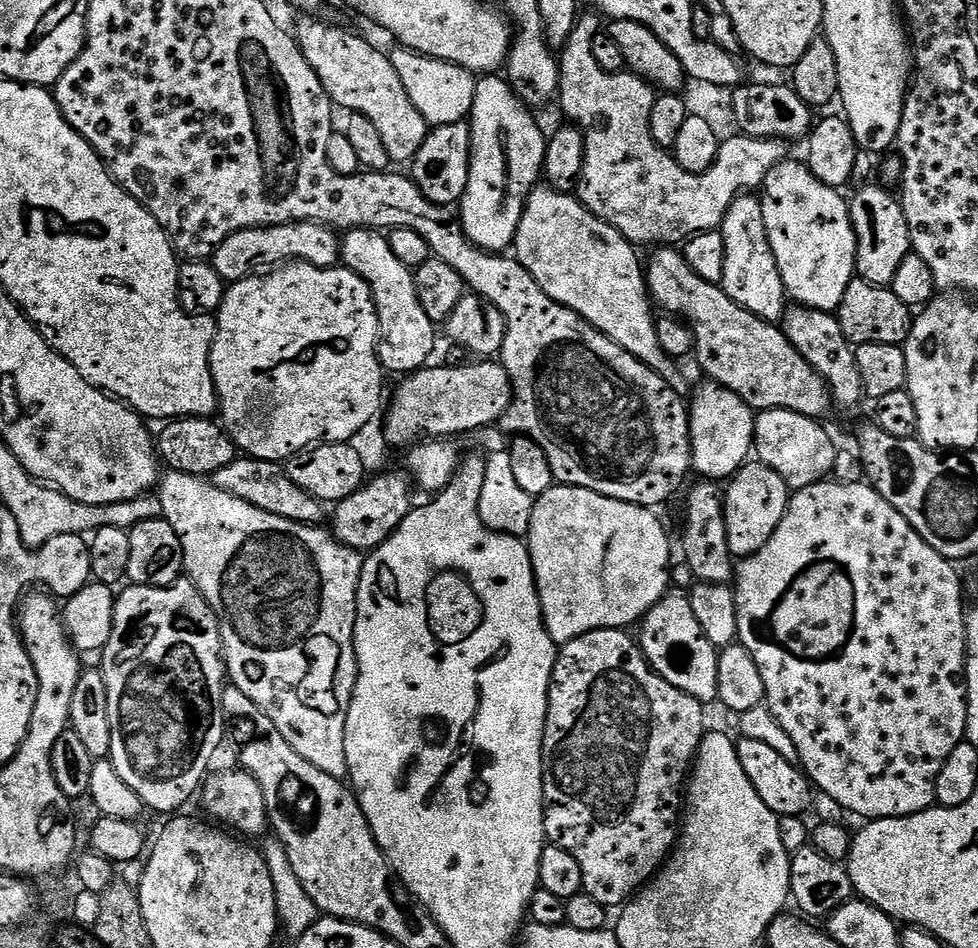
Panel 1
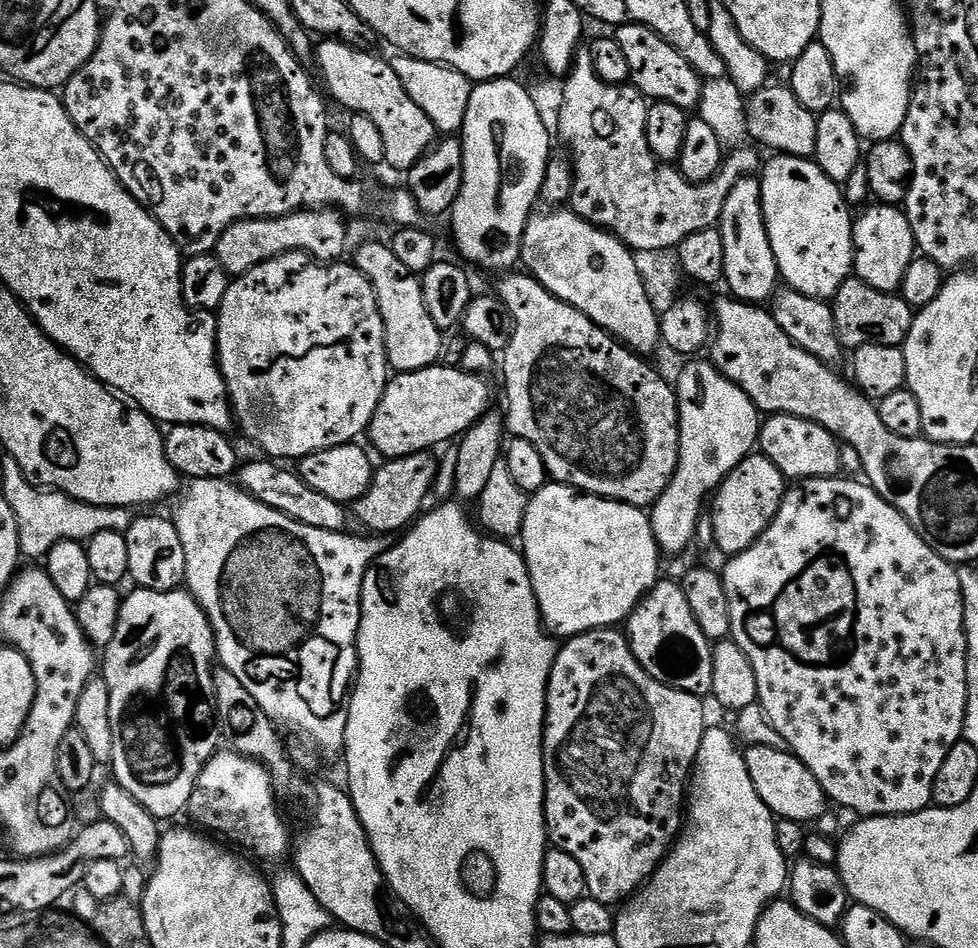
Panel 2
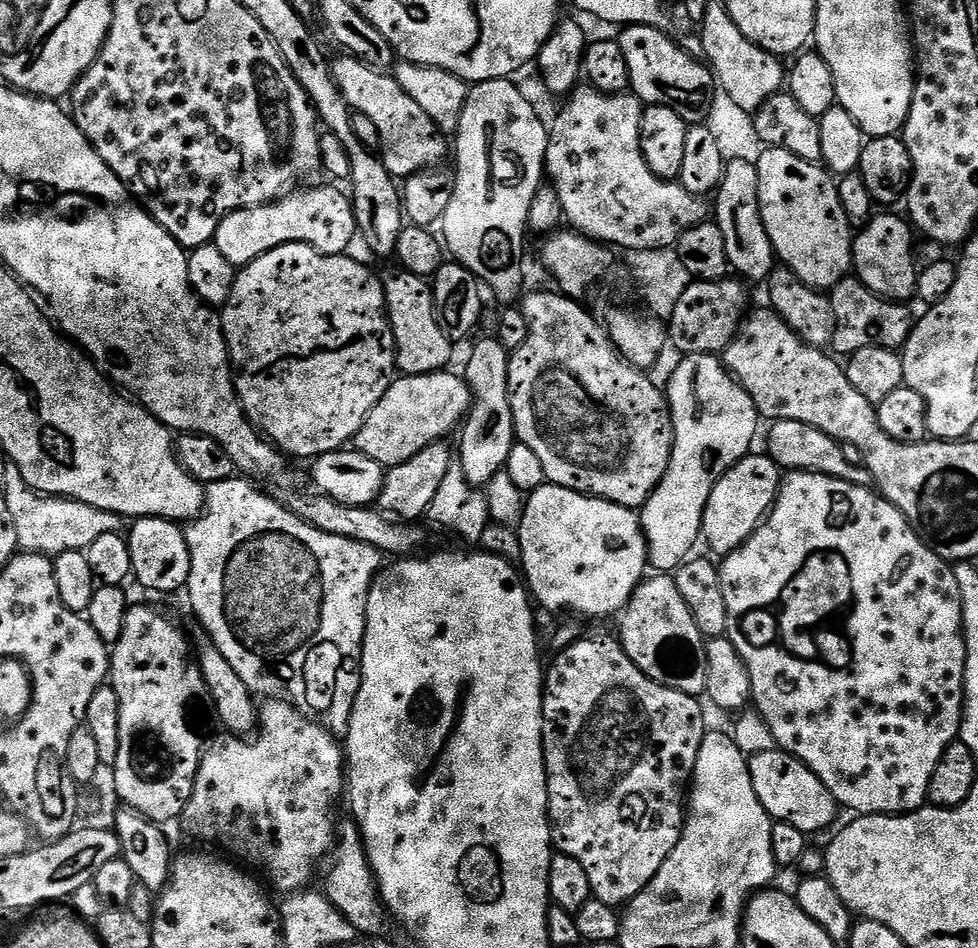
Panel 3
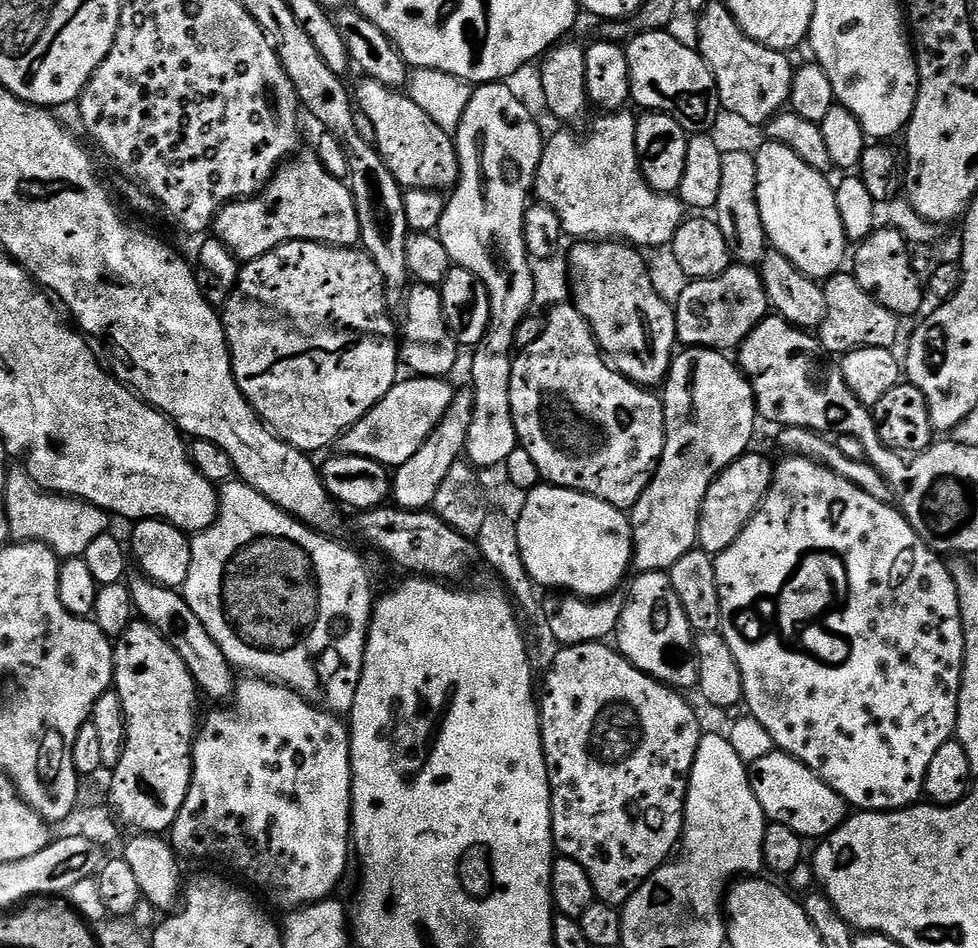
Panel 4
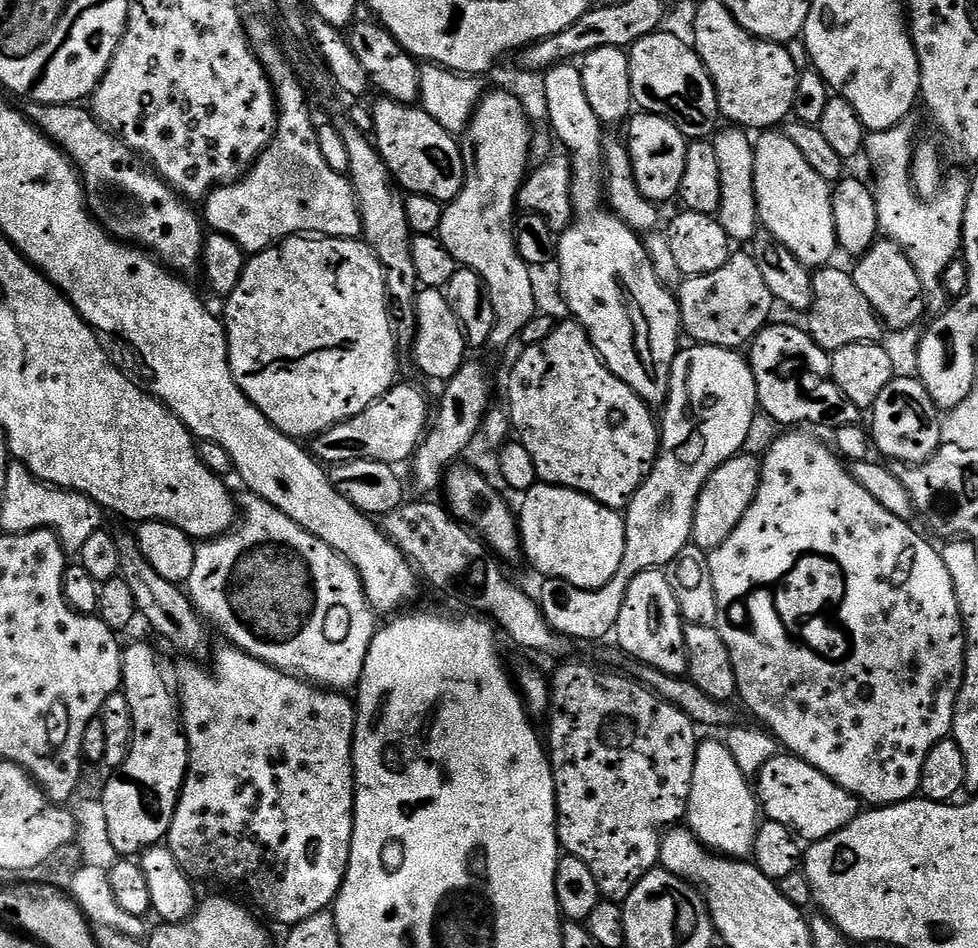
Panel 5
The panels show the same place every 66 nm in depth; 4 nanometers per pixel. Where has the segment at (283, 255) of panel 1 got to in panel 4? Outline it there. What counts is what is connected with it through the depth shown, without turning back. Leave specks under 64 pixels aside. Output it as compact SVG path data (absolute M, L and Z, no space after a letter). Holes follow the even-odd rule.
M315 151L303 152L285 160L262 191L232 201L217 214L215 239L223 242L237 260L257 260L289 240L314 240L338 248L356 248L360 244L358 210L354 210L351 188L324 169Z

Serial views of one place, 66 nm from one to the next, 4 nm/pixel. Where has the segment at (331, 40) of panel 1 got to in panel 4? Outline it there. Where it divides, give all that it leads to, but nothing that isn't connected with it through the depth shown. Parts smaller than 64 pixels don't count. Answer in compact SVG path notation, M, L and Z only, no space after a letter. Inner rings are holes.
M364 78L361 81L361 84L354 88L355 103L359 111L364 112L366 118L370 118L370 122L374 122L376 131L374 143L380 149L380 157L386 162L390 174L394 174L400 187L405 190L413 188L451 190L455 188L460 180L460 163L456 153L456 142L450 133L442 130L442 126L438 126L438 122L434 122L434 118L430 118L430 114L426 114L426 110L421 110L418 102L411 100L403 91L387 88L385 84L377 80Z

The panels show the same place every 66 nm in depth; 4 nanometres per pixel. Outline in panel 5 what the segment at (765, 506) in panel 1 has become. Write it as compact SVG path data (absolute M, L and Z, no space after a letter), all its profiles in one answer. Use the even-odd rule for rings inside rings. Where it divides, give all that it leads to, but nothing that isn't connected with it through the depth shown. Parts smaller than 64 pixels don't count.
M739 454L730 457L710 474L705 485L702 486L701 493L698 494L697 506L693 512L691 543L697 544L703 552L709 553L722 546L726 538L730 538L734 526L742 522L742 514L750 510L750 502L754 502L760 485L761 463L759 456Z

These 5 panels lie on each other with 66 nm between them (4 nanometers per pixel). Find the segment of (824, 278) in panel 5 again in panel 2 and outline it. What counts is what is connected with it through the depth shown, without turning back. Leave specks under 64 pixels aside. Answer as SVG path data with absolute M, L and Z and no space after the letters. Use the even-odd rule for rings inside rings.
M855 278L842 282L830 303L836 333L840 339L841 349L844 350L855 350L867 344L899 348L907 338L912 325L914 309L901 296L891 292L879 292L866 286L866 282Z

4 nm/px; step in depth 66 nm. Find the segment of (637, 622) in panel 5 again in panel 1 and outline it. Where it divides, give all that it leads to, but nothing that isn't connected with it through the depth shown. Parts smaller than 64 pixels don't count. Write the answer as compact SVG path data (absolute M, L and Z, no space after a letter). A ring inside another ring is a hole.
M670 590L662 597L650 611L644 615L643 620L639 621L640 636L638 635L638 643L642 651L644 651L644 659L648 661L655 672L666 682L670 682L670 686L674 686L678 690L682 690L686 694L690 694L700 704L711 705L711 700L715 701L718 697L718 649L710 642L710 638L706 638L706 634L702 634L702 626L698 626L698 618L694 618L694 609L690 607L690 598L688 592L676 592Z

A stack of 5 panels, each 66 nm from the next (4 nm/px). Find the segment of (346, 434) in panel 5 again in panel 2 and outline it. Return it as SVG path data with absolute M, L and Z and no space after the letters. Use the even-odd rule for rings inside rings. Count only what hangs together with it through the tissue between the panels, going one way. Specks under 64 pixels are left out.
M437 362L430 368L423 368L422 370L414 370L413 372L402 372L393 375L389 379L388 384L384 387L384 393L382 398L378 402L376 407L376 412L372 416L372 421L368 423L368 431L366 433L367 439L372 439L372 444L381 452L381 457L384 458L395 458L397 456L412 456L416 452L427 452L429 450L435 449L435 444L439 446L444 446L449 442L455 441L457 438L464 435L485 412L489 411L490 405L488 404L492 400L492 392L488 389L488 384L484 381L485 377L483 375L477 374L475 372L465 372L463 368L459 366L453 366L453 368L443 368L443 363Z

